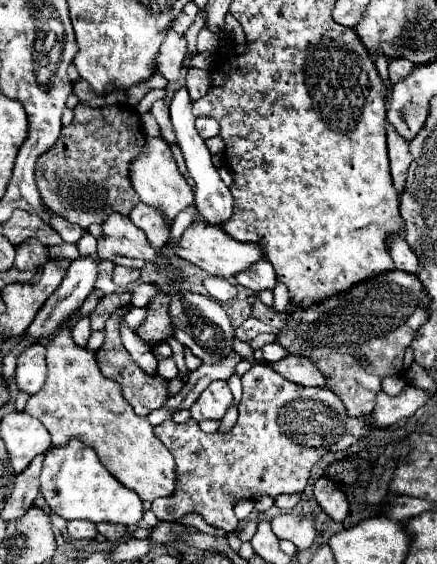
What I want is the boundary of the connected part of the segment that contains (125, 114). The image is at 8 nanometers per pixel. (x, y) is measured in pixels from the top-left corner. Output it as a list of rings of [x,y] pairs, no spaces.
[[[78,103],[72,123],[62,127],[58,141],[36,161],[36,185],[44,205],[84,229],[92,223],[104,223],[106,211],[128,215],[140,203],[130,185],[128,167],[140,155],[144,141],[138,115],[128,107],[104,105],[92,109]]]

